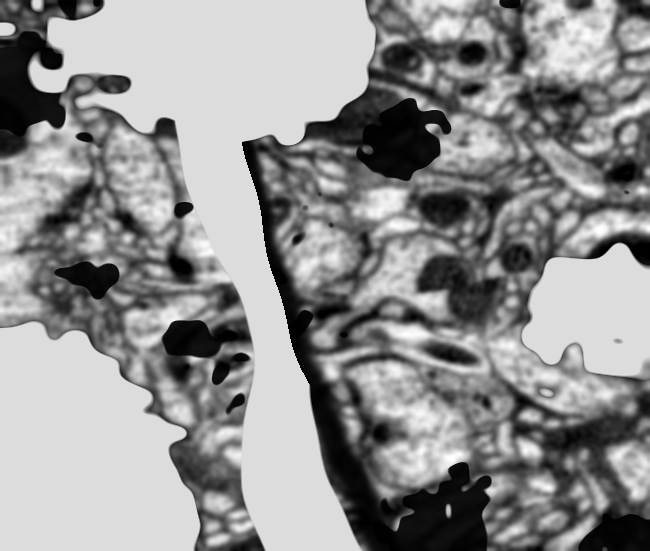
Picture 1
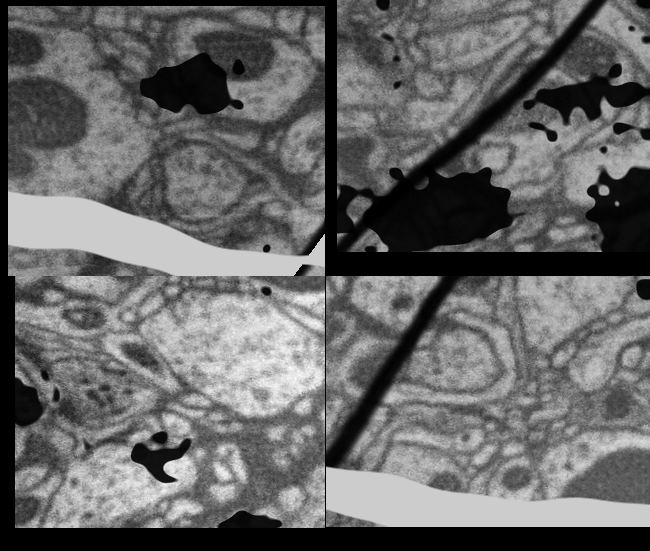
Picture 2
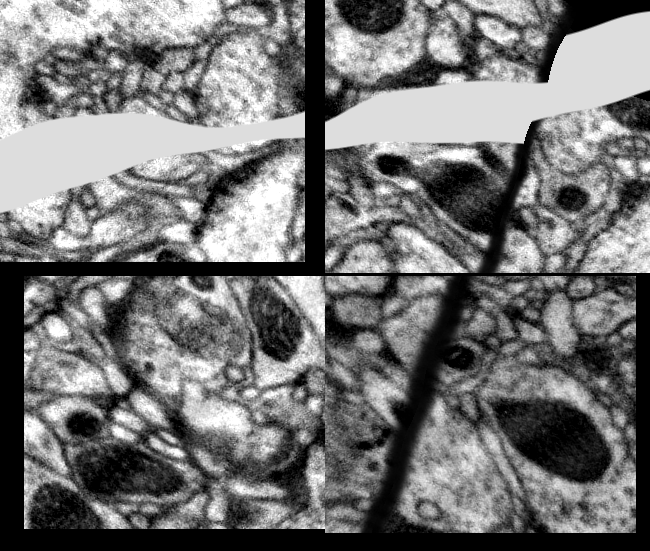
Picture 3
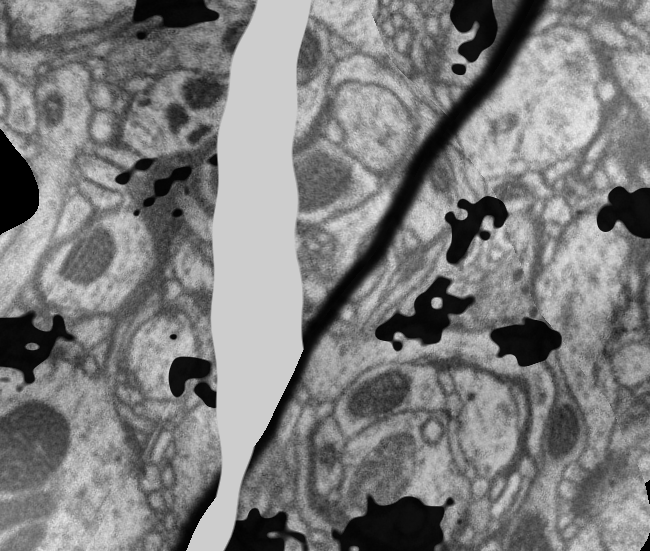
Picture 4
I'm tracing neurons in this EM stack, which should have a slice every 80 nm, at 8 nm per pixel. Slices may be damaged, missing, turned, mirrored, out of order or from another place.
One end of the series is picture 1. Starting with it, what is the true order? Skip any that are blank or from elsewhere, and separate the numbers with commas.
1, 3, 2, 4

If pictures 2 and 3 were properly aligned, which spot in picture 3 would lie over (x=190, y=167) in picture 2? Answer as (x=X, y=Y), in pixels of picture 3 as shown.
(x=243, y=75)

